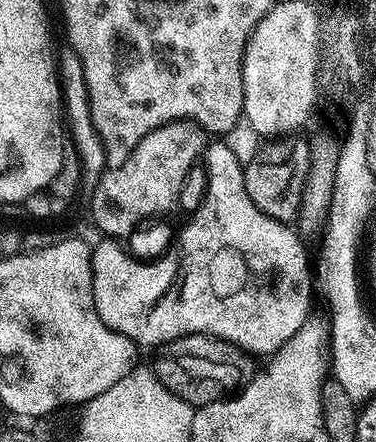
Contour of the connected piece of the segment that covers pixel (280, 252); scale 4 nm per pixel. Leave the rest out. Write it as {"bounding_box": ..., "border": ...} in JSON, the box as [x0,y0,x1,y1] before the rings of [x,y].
{"bounding_box":[92,143,315,354],"border":[[[210,143],[206,147],[203,157],[203,167],[206,172],[206,193],[202,198],[201,207],[194,210],[188,217],[189,225],[185,228],[185,233],[178,235],[175,240],[175,246],[169,248],[167,254],[161,255],[152,262],[139,262],[137,257],[130,254],[124,247],[113,248],[114,241],[109,238],[101,238],[98,244],[92,245],[93,257],[93,297],[97,303],[97,313],[99,318],[105,320],[105,325],[119,334],[129,336],[133,343],[138,346],[144,344],[157,344],[164,346],[176,340],[178,336],[214,336],[220,340],[226,340],[229,344],[234,344],[246,354],[272,354],[278,352],[282,344],[289,341],[289,336],[295,334],[299,326],[307,318],[307,313],[313,309],[313,284],[315,288],[315,276],[312,271],[305,272],[305,244],[304,239],[299,238],[296,231],[291,230],[290,225],[283,221],[269,217],[256,208],[255,203],[249,200],[247,196],[247,186],[243,186],[243,174],[245,173],[243,165],[235,154],[231,154],[228,143],[221,144]]]}

